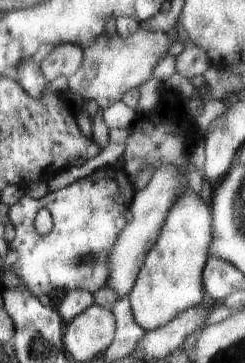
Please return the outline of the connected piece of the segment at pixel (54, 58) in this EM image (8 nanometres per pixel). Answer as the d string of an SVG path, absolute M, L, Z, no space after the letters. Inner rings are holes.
M61 44L54 48L41 62L44 74L49 81L55 81L60 77L71 79L78 68L84 64L84 50L82 45Z

